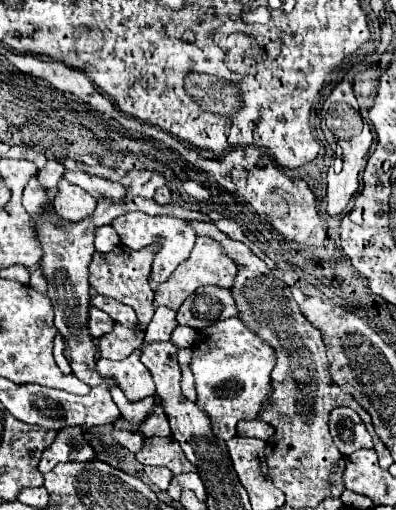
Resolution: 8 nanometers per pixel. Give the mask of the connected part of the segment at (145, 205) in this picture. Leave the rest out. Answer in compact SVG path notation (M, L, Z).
M124 198L124 200L98 200L96 210L90 214L90 220L82 222L82 224L68 224L66 220L60 218L60 222L52 222L50 216L50 204L44 204L44 212L32 220L34 224L34 232L38 236L38 242L42 244L42 260L40 260L40 268L42 274L46 276L48 282L48 296L50 302L54 304L54 324L58 328L58 332L66 338L66 350L64 356L72 366L72 374L91 384L102 383L102 376L94 370L96 364L96 344L94 338L90 336L86 322L88 322L88 310L90 310L90 284L88 284L88 264L92 260L92 254L96 252L94 248L94 232L96 228L110 224L116 216L122 216L126 212L134 212L134 210L142 210L146 214L168 214L174 218L182 218L182 220L208 220L208 216L204 212L194 212L194 210L186 210L180 206L160 206L154 200L144 200L144 198Z

